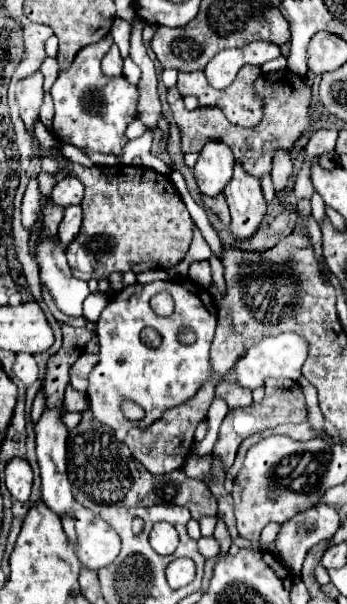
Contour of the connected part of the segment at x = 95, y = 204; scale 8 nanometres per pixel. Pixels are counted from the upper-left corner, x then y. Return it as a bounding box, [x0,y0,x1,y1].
[16,72,194,280]

